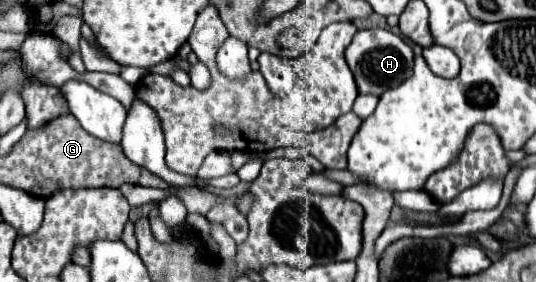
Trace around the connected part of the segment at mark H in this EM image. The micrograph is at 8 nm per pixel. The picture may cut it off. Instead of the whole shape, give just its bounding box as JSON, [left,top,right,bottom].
[346,28,414,96]

